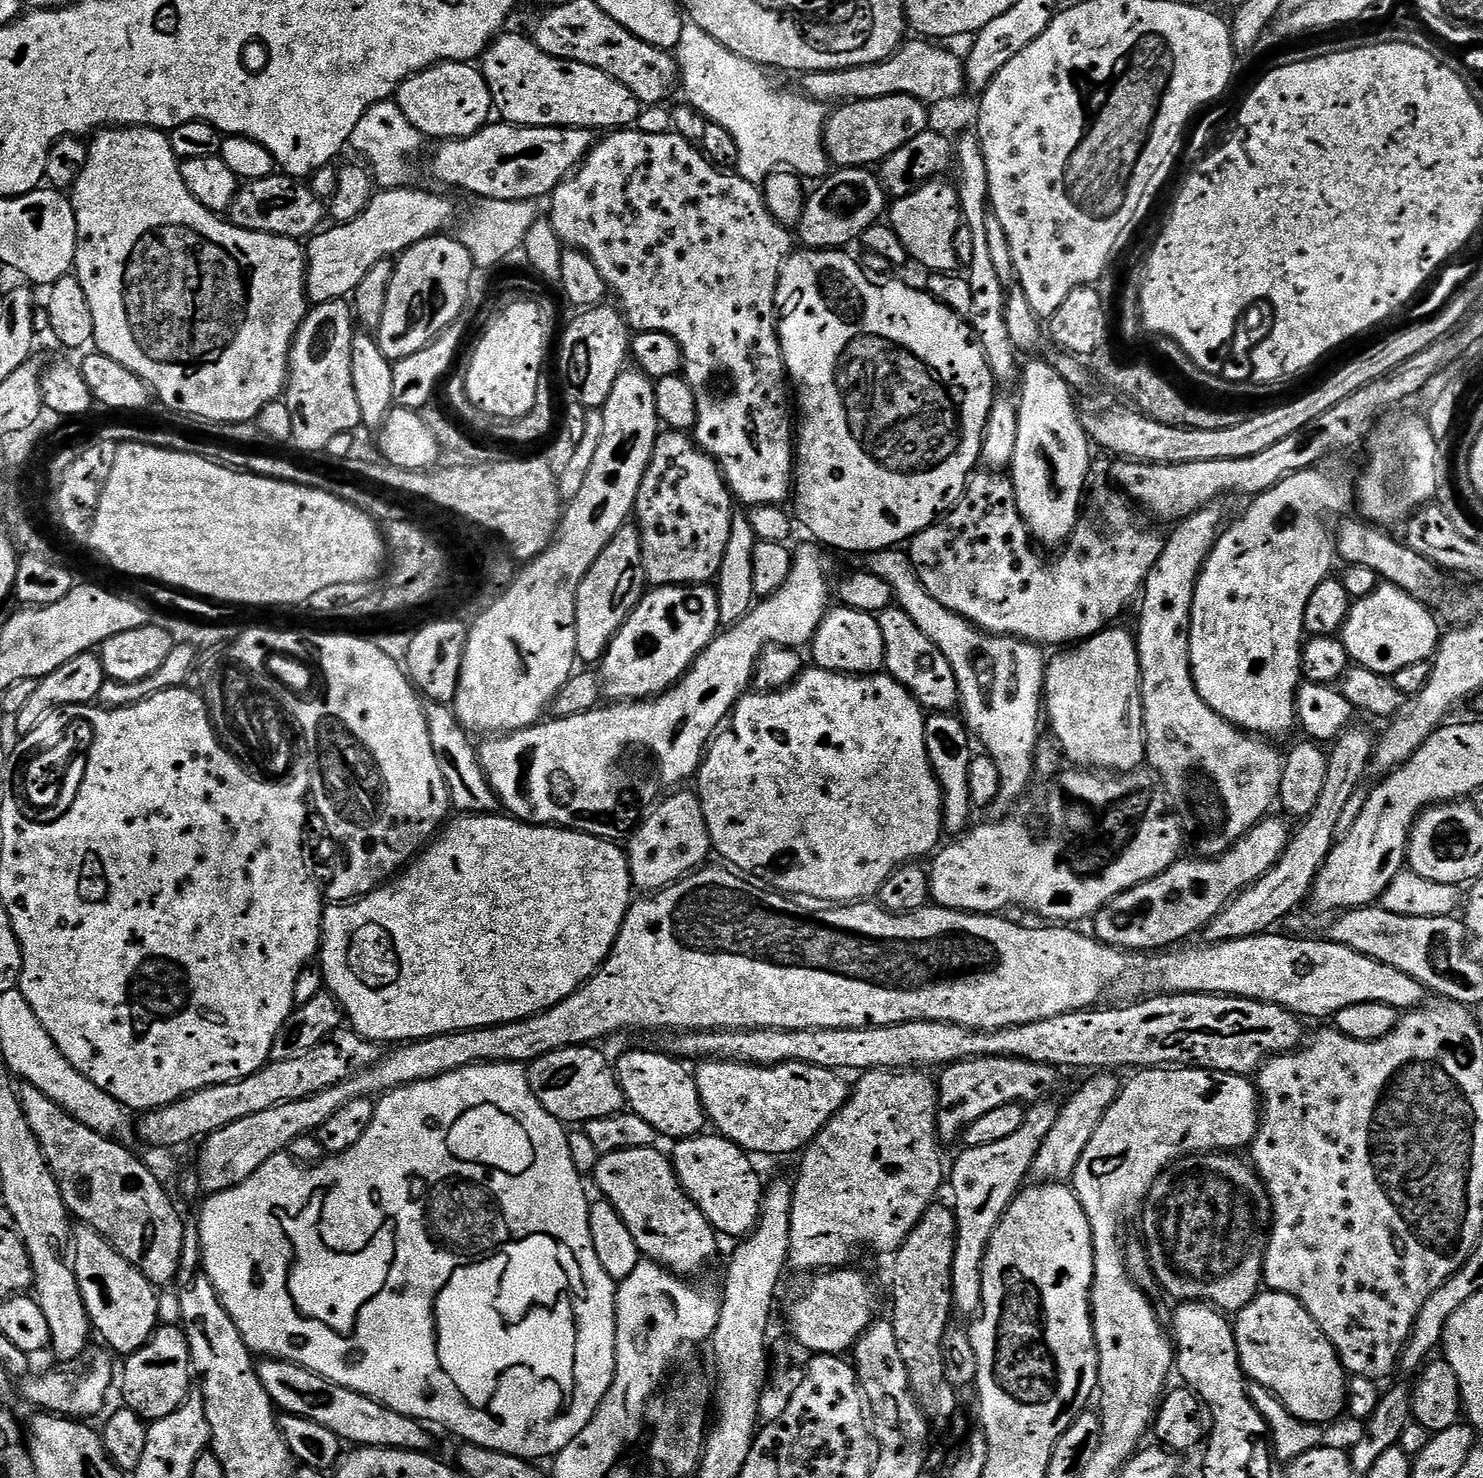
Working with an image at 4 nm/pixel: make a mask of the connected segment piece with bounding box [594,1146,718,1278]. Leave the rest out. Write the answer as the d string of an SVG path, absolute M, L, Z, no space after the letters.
M653 1146L642 1150L618 1150L601 1156L594 1173L599 1195L618 1210L622 1222L634 1234L641 1257L661 1264L681 1278L704 1268L716 1256L718 1233L702 1210L680 1185L671 1159Z

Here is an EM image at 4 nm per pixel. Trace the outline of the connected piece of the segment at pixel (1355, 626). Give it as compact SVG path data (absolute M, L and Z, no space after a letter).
M1381 583L1366 598L1355 601L1342 629L1348 659L1353 665L1374 670L1379 676L1395 677L1398 670L1414 662L1431 661L1440 645L1442 628L1436 625L1429 605L1415 600L1398 586Z

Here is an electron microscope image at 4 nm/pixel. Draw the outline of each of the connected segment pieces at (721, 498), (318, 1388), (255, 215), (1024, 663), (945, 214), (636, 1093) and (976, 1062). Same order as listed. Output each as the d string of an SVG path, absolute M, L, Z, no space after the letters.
M661 431L642 486L638 486L634 509L647 583L663 586L715 581L726 554L726 542L730 542L732 504L732 489L714 457L687 432Z
M265 1359L259 1365L260 1381L266 1386L266 1394L270 1394L272 1403L281 1413L289 1416L300 1416L310 1422L318 1422L318 1426L326 1426L345 1445L359 1446L361 1448L393 1448L399 1452L422 1452L427 1453L432 1444L432 1436L427 1432L421 1421L406 1414L398 1414L398 1410L390 1410L386 1405L379 1404L368 1396L358 1394L346 1386L338 1386L318 1374L314 1374L309 1368L303 1368L297 1364L291 1364L285 1360Z
M273 174L245 183L228 207L227 219L234 226L251 232L265 232L271 236L285 236L291 240L303 241L325 223L324 216L326 220L325 201L323 204L304 184L307 183L287 174Z
M895 548L871 553L867 567L890 582L895 603L910 615L918 630L946 654L950 666L954 666L966 727L979 743L980 740L984 743L983 751L991 756L994 766L998 766L1000 785L995 807L1011 809L1029 791L1028 783L1034 780L1036 745L1042 739L1040 720L1042 724L1046 656L1027 640L993 636L942 606L922 585L911 557L900 551Z
M944 182L926 183L909 196L899 197L891 205L890 223L898 238L902 238L902 244L913 261L917 260L922 267L928 268L929 273L955 273L958 261L954 254L954 234L962 223L960 199L951 183L940 183Z
M628 1052L620 1061L615 1061L614 1067L616 1077L620 1079L620 1089L624 1091L624 1098L630 1111L638 1114L638 1118L646 1118L646 1122L650 1122L650 1126L654 1126L654 1130L661 1137L669 1136L669 1141L675 1142L701 1135L706 1128L706 1117L702 1098L698 1094L695 1075L689 1069L687 1072L683 1068L685 1065L675 1055L665 1052Z
M976 1056L972 1060L959 1060L956 1064L947 1065L938 1076L938 1136L947 1142L961 1135L970 1122L978 1122L982 1114L998 1110L998 1106L1022 1104L1031 1106L1040 1100L1047 1100L1056 1088L1057 1069L1048 1064L1035 1064L1029 1060L1015 1060L1013 1056Z

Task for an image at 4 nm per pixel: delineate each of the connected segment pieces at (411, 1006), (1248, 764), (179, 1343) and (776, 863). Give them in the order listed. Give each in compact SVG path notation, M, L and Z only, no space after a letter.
M457 815L457 820L452 825L449 823L391 882L351 902L336 902L325 907L318 964L323 971L327 991L336 997L344 1009L347 1023L359 1036L365 1036L377 1046L403 1046L413 1040L428 1040L431 1036L518 1022L570 998L570 994L574 994L598 969L604 967L604 960L611 954L622 922L634 903L627 851L619 843L600 836L588 836L585 832L574 832L571 828L559 826L526 824L511 815L500 815Z
M1216 506L1200 508L1197 512L1192 512L1183 520L1175 525L1176 528L1172 533L1167 533L1164 549L1158 558L1156 565L1150 570L1150 574L1144 579L1142 589L1142 601L1144 605L1140 608L1140 625L1134 628L1136 638L1136 649L1138 650L1138 658L1140 659L1140 693L1142 694L1142 706L1144 707L1144 754L1146 764L1151 771L1161 777L1163 783L1169 789L1177 788L1182 795L1188 799L1188 812L1192 815L1192 824L1196 827L1196 836L1200 839L1200 848L1205 857L1215 858L1232 847L1248 833L1255 824L1260 823L1273 811L1274 805L1277 803L1280 794L1280 783L1282 782L1282 774L1284 773L1284 756L1275 748L1275 743L1269 742L1267 739L1261 738L1253 733L1245 732L1242 728L1237 728L1235 724L1230 723L1226 718L1219 716L1214 710L1210 710L1210 706L1200 697L1198 690L1194 686L1194 678L1192 677L1192 667L1190 666L1190 630L1192 629L1192 599L1194 598L1194 590L1196 589L1196 580L1200 577L1200 571L1203 570L1204 564L1211 554L1212 548L1216 545L1216 538L1221 531L1220 512Z
M161 1323L146 1346L133 1352L123 1363L123 1403L146 1422L161 1420L166 1418L166 1414L174 1414L174 1410L178 1410L178 1406L182 1406L188 1399L189 1392L193 1391L192 1347L188 1345L188 1336L179 1323Z
M808 666L794 683L782 690L753 691L741 696L726 727L709 743L698 773L700 805L715 855L720 855L724 859L721 861L727 862L733 869L749 877L759 878L771 885L775 891L793 898L807 898L835 906L864 902L875 897L882 882L886 882L886 878L890 878L890 874L897 868L919 861L919 856L924 856L927 852L935 853L941 843L940 832L945 831L944 795L926 750L925 719L925 709L921 708L912 693L887 674L847 676L841 672Z

